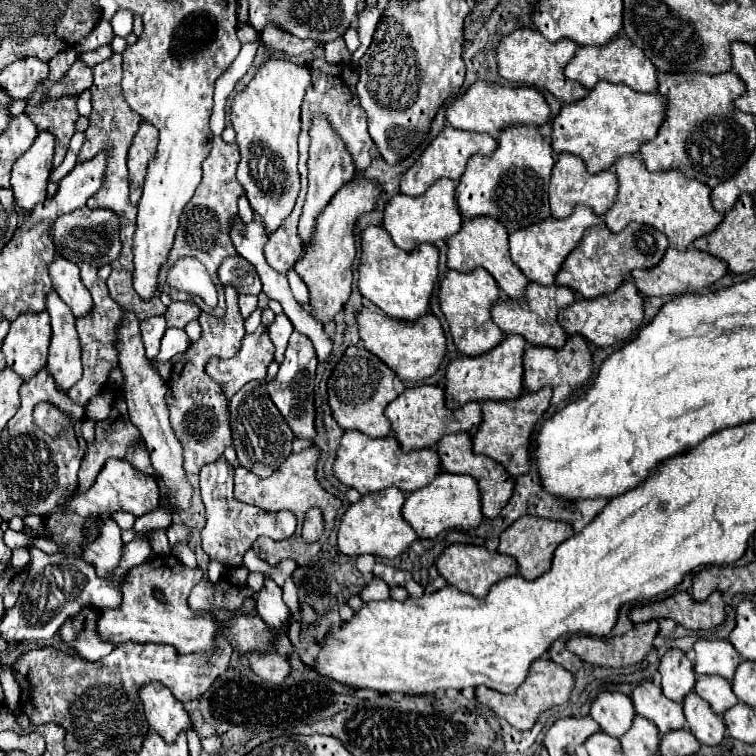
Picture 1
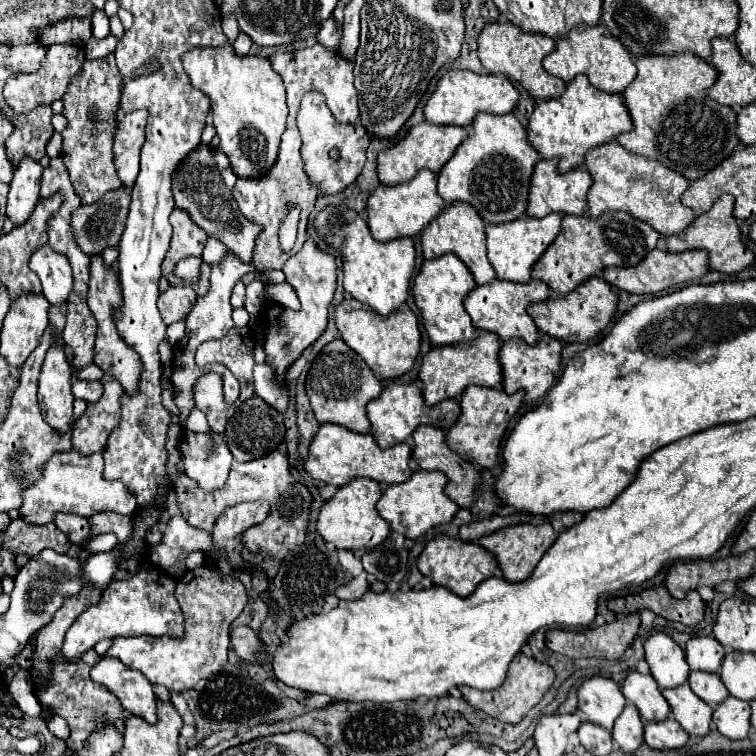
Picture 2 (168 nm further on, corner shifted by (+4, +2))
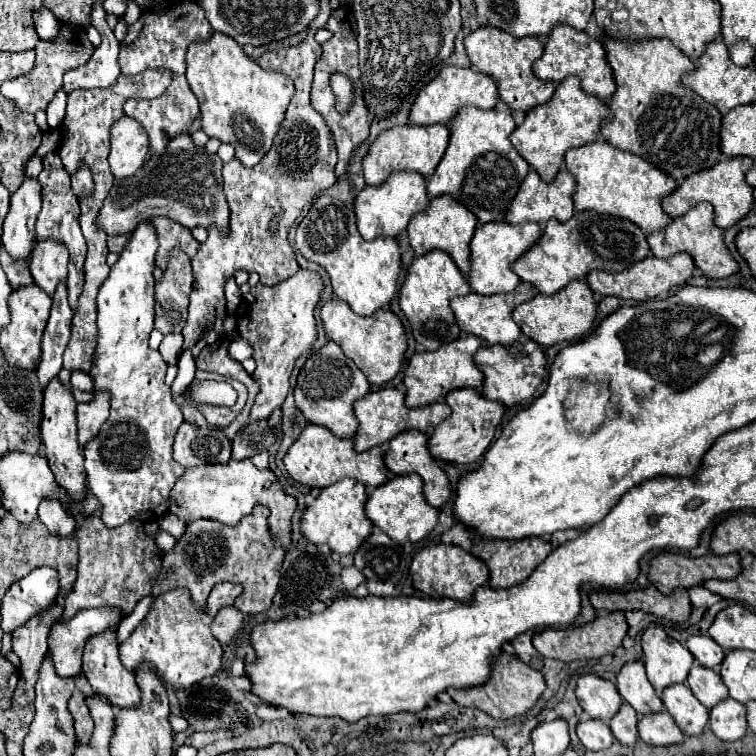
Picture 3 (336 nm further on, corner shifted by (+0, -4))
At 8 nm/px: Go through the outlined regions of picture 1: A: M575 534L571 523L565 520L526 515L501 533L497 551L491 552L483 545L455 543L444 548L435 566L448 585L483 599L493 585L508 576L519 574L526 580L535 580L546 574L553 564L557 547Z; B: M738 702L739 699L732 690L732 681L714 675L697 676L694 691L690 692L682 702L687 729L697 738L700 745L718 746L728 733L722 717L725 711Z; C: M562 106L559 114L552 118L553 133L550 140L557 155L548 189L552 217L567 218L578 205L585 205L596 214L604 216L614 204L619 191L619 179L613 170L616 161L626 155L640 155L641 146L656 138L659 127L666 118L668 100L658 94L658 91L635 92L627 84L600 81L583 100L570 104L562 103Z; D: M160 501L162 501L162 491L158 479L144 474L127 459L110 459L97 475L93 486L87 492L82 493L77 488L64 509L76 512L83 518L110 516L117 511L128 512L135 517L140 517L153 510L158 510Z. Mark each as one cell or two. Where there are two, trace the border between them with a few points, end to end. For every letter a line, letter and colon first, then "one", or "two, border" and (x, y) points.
A: two, border (497, 551), (510, 555), (517, 562), (519, 573)
B: two, border (694, 691), (707, 704), (721, 717)
C: two, border (556, 154), (568, 152), (578, 155), (589, 173), (599, 173), (604, 169), (612, 169)
D: one

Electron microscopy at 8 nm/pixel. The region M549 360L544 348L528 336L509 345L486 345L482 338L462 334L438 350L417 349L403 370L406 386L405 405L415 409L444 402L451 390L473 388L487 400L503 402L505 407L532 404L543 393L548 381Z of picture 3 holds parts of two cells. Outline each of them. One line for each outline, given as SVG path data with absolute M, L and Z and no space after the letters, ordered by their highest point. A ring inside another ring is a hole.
M462 334L460 338L444 344L438 350L417 349L415 354L407 360L403 370L403 383L407 388L405 405L409 409L415 409L444 402L447 394L458 388L473 388L481 391L484 375L476 365L474 357L484 344L482 338Z
M522 335L518 342L509 345L486 345L475 354L475 363L484 375L481 395L487 400L503 402L505 407L532 404L543 393L548 381L549 360L544 348L528 336Z

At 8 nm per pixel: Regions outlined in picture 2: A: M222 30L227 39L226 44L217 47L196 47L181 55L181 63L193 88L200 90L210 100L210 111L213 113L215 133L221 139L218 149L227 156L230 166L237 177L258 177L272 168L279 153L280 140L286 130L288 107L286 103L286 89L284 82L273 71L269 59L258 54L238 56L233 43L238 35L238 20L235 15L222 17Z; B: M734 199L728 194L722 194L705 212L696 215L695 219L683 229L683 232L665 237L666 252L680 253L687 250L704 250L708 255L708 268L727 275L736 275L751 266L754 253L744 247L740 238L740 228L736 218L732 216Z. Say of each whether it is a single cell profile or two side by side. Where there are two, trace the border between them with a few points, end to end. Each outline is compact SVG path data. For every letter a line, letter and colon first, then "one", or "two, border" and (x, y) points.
A: one
B: one

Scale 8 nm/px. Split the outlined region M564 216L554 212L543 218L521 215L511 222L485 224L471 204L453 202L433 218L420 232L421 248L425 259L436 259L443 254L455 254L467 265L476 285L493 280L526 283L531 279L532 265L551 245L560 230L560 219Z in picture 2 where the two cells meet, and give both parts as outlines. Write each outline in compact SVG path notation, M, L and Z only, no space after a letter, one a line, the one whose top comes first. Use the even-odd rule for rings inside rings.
M453 202L453 204L445 205L443 211L420 232L424 258L436 259L443 254L455 254L461 262L467 265L468 272L473 275L476 285L483 285L496 280L496 273L487 259L484 239L485 226L483 219L480 219L479 214L475 208L471 207L471 204Z
M554 212L543 218L530 218L521 215L511 222L486 224L484 239L487 248L487 259L496 273L496 280L526 283L531 279L532 265L543 254L544 249L551 245L560 230L560 219L564 216Z

